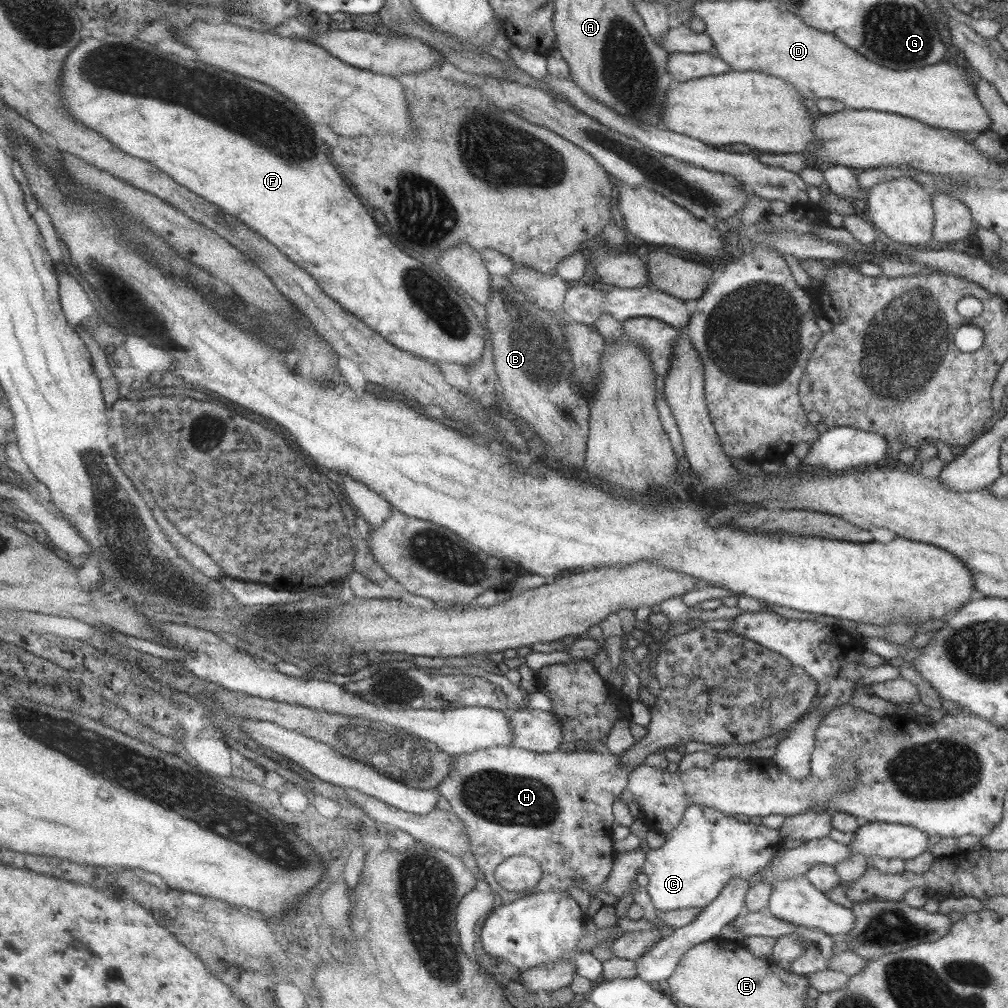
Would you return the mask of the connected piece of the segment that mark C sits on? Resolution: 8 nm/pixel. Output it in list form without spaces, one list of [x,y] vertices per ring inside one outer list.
[[[687,805],[680,823],[664,833],[664,844],[645,852],[642,864],[648,883],[643,888],[657,912],[687,907],[702,909],[731,879],[745,879],[760,873],[775,851],[782,848],[775,829],[763,825],[741,823],[713,808]]]

